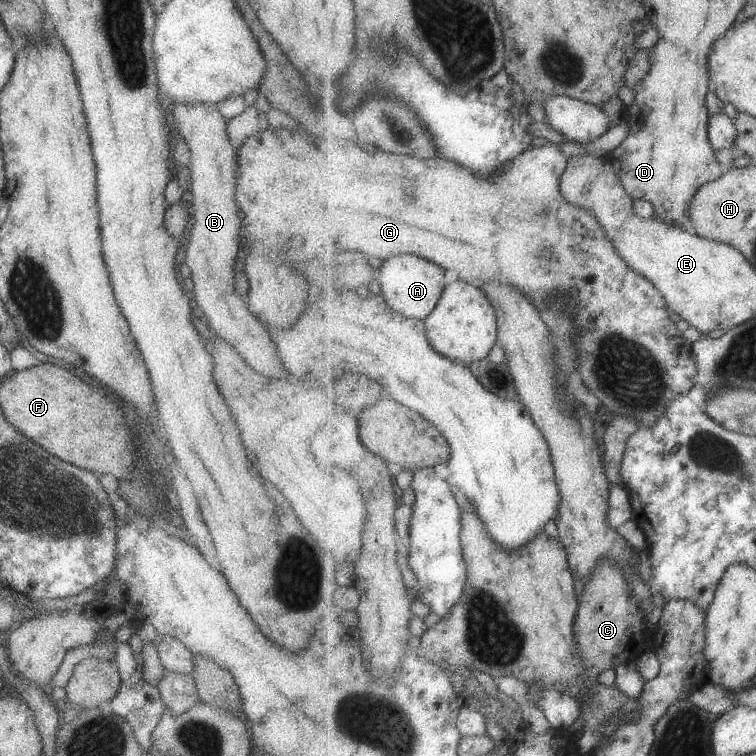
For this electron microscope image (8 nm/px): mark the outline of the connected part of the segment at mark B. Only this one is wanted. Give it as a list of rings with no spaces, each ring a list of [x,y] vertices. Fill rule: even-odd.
[[[166,103],[175,122],[175,132],[190,152],[191,225],[185,241],[183,262],[191,271],[193,289],[192,306],[217,338],[225,340],[245,361],[245,364],[263,376],[279,378],[283,372],[273,340],[264,326],[247,310],[247,302],[235,292],[233,264],[237,249],[241,247],[242,224],[235,204],[235,145],[225,132],[226,120],[213,103]]]

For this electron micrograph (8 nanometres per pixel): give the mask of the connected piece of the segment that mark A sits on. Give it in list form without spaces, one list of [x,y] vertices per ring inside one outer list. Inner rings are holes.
[[[399,254],[383,264],[378,282],[389,307],[406,318],[425,321],[435,311],[448,286],[445,270],[431,260],[411,254]]]

